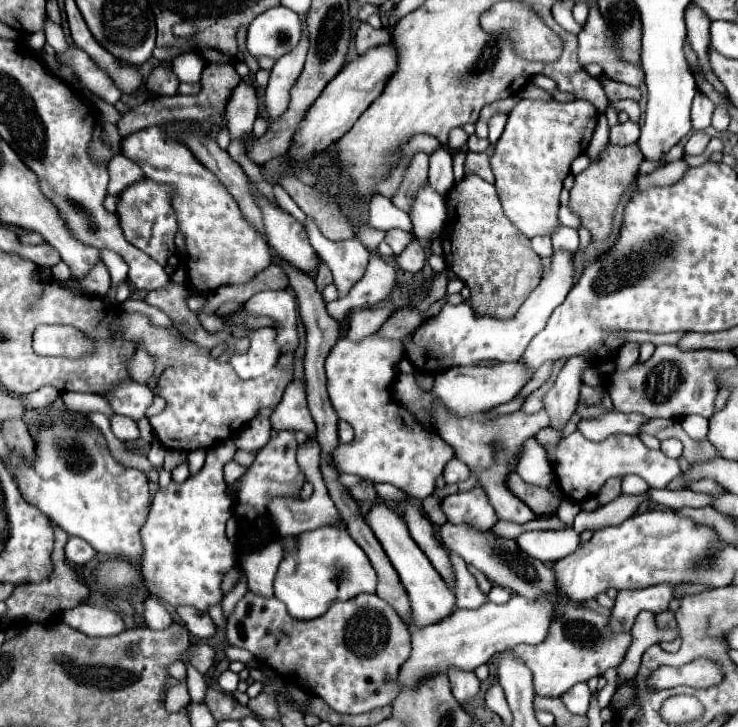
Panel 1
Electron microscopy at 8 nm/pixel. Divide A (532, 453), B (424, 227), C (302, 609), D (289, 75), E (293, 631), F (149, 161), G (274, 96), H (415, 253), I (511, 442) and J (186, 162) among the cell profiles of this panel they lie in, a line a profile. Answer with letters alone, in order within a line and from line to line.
A
B
C
D G
E
F J
H
I

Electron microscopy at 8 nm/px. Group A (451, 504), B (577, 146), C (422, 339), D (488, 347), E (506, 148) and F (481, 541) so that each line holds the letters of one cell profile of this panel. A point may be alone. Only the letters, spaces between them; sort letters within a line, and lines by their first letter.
A
B E
C D
F

